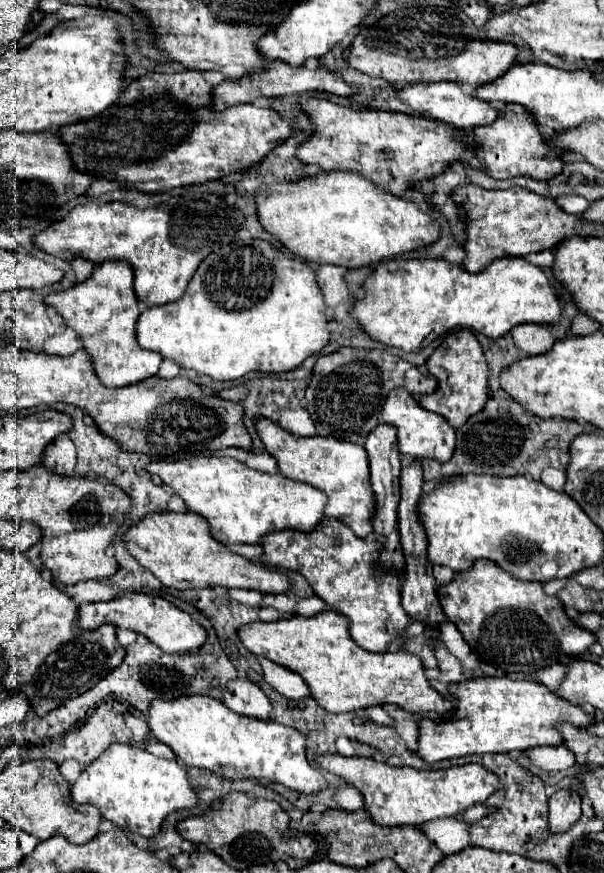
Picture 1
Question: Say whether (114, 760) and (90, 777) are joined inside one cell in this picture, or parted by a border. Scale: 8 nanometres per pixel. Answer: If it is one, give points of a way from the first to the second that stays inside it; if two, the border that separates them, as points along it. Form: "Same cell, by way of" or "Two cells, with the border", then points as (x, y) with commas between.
Same cell, by way of (102, 780)

